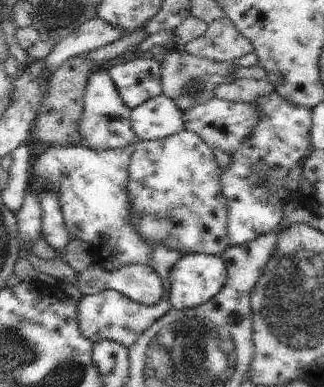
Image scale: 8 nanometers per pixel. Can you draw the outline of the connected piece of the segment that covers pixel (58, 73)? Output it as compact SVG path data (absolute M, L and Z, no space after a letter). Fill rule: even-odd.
M85 54L71 56L57 68L49 80L49 92L41 102L41 110L35 120L35 128L31 130L31 139L39 140L39 143L46 147L81 144L79 122L81 122L81 114L83 114L85 85L90 73L97 68L99 68L99 64L89 58L86 59Z

